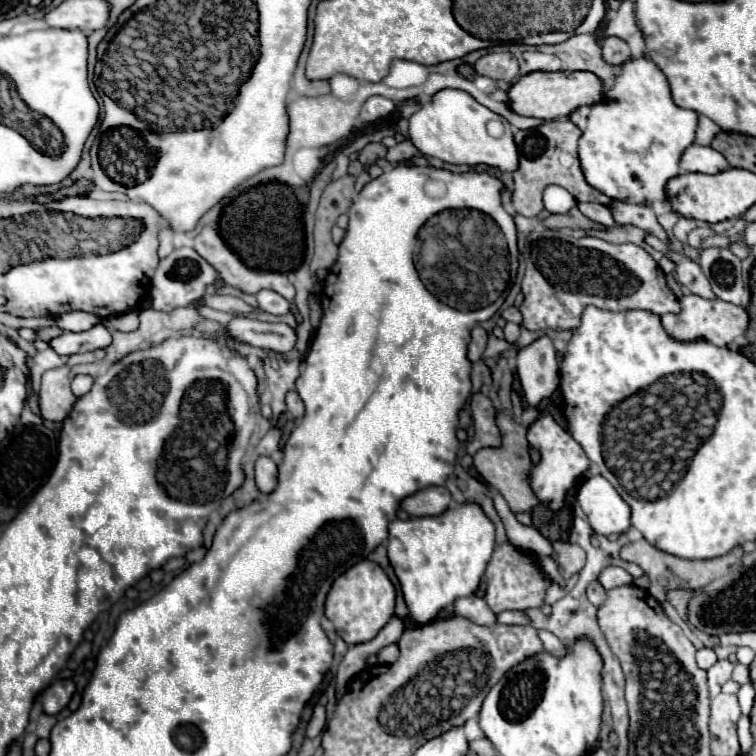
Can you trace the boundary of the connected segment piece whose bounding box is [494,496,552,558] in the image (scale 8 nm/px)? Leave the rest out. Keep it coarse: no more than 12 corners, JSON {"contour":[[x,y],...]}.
{"contour":[[502,496],[494,506],[518,550],[552,556],[552,544],[534,526],[524,526]]}

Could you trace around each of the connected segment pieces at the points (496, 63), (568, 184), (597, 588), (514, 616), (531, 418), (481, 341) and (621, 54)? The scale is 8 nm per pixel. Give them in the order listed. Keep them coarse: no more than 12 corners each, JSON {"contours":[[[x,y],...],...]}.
{"contours":[[[486,54],[474,70],[482,76],[512,82],[518,60],[512,54]],[[568,118],[514,134],[512,208],[534,218],[550,184],[578,202],[616,200],[580,168],[582,130]],[[598,580],[590,582],[586,594],[594,606],[606,602],[606,590]],[[502,612],[500,624],[528,624],[522,612]],[[542,336],[518,350],[518,370],[528,408],[528,428],[540,402],[560,384],[552,340]],[[482,326],[472,328],[468,358],[482,358],[488,340]],[[620,38],[602,42],[602,58],[620,66],[630,58],[630,48]]]}

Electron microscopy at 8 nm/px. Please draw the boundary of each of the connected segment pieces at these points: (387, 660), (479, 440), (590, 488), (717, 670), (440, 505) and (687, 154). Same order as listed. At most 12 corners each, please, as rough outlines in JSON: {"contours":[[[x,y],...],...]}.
{"contours":[[[388,644],[376,656],[380,664],[392,664],[398,658],[394,644]],[[484,394],[470,398],[474,438],[466,452],[498,446],[494,406]],[[604,476],[580,486],[596,534],[624,534],[630,506]],[[718,660],[708,670],[710,696],[732,678],[734,664]],[[428,486],[404,498],[410,516],[436,516],[452,502],[444,486]],[[692,144],[680,158],[682,172],[718,174],[726,158],[710,146]]]}

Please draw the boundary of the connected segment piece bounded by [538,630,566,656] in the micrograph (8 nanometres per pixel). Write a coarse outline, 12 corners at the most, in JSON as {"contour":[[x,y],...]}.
{"contour":[[538,630],[546,652],[564,656],[564,646],[554,634]]}

